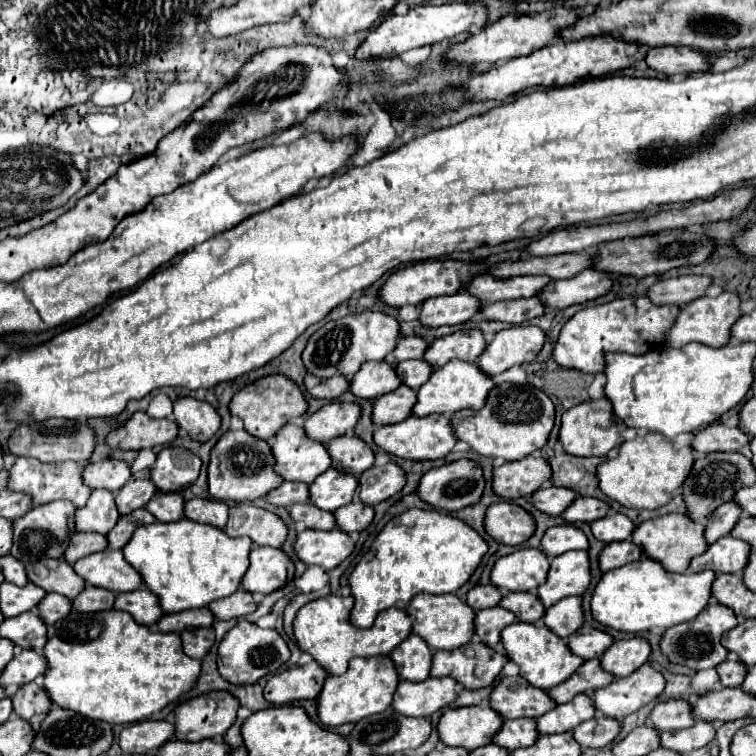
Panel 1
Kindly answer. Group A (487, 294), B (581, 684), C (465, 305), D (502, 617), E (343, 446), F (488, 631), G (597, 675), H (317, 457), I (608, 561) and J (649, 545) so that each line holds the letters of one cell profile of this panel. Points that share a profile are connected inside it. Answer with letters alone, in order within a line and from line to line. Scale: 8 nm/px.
A
B G
C
D F
E
H
I
J

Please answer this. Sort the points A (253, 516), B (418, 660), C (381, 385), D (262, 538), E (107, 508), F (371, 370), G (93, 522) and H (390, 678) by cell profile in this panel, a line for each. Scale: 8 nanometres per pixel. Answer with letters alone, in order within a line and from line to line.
A D
B
C F
E G
H

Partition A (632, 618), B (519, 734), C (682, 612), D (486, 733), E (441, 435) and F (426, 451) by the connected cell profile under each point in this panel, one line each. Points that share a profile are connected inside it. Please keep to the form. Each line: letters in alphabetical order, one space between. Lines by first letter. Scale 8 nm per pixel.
A C
B
D
E F

